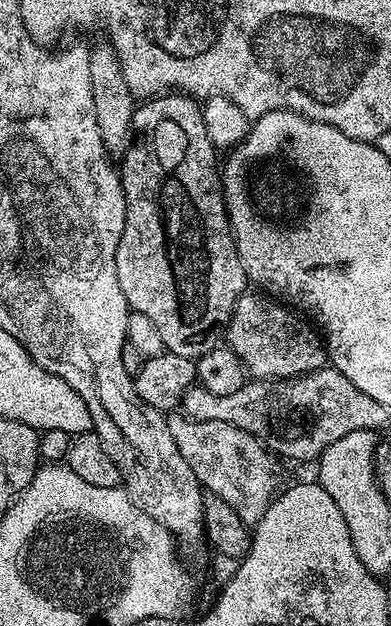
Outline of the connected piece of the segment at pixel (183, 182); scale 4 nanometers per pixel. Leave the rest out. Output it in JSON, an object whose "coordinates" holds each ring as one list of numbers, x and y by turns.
{"coordinates":[[169,91,161,93,159,97,150,97,141,100,132,111,133,138,127,149,122,154,118,172,120,182,124,188,126,199,126,223,122,231,122,239,118,243,116,252,116,270,118,271,118,287,122,287,122,295,126,295,129,310,133,313,147,315,150,323,162,335,162,343,165,350,178,356,186,356,191,359,201,357,214,348,212,336,216,329,223,330,236,306,236,300,249,288,250,282,246,271,242,267,242,259,236,250,236,244,232,239,232,230,228,228,228,212,224,206,224,191,222,188,222,173,218,168,218,150,210,143,210,135,206,135,206,123,202,123,202,105,195,97,189,97,187,93]]}

